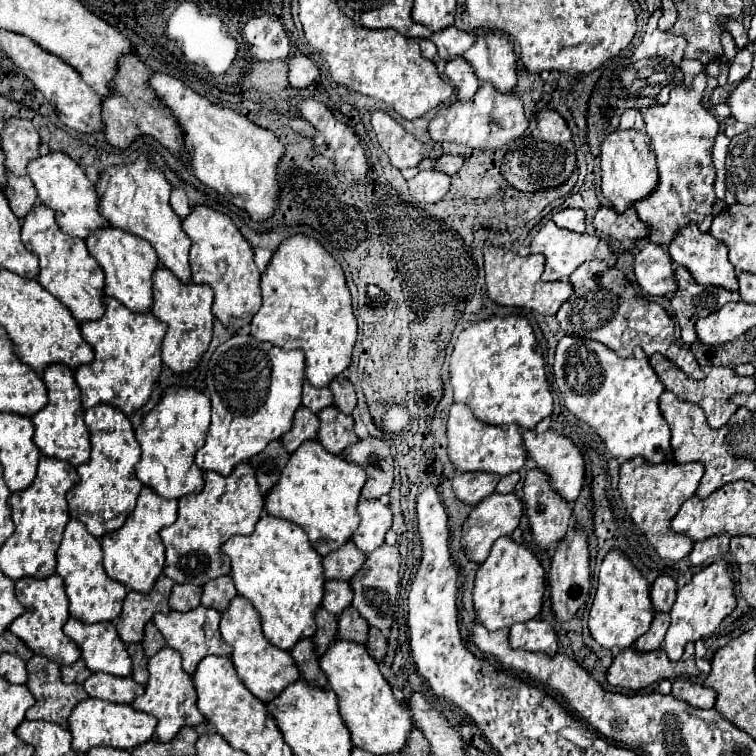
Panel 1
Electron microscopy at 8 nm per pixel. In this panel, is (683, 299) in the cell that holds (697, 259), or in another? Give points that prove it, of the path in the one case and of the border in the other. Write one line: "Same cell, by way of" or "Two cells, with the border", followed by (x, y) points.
Two cells, with the border (675, 267), (683, 266), (689, 273), (692, 273), (693, 279), (699, 285), (717, 286), (729, 291), (739, 292)

